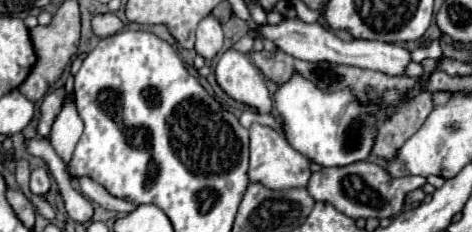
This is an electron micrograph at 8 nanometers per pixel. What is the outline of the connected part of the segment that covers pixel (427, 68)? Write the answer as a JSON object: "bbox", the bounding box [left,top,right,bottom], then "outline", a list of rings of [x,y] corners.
{"bbox":[273,59,439,167],"outline":[[[423,59],[419,65],[423,67],[423,73],[411,89],[407,91],[387,89],[379,95],[379,103],[369,103],[365,107],[357,101],[357,97],[353,95],[349,87],[329,93],[319,89],[317,83],[305,79],[301,73],[293,73],[285,83],[279,83],[277,91],[273,93],[273,103],[275,103],[275,109],[279,111],[281,125],[285,127],[287,143],[299,153],[303,153],[307,159],[319,163],[321,167],[341,167],[341,165],[365,161],[371,155],[371,149],[377,139],[379,109],[397,107],[401,101],[407,101],[419,95],[423,91],[421,83],[433,75],[433,71],[439,65],[439,59]]]}

